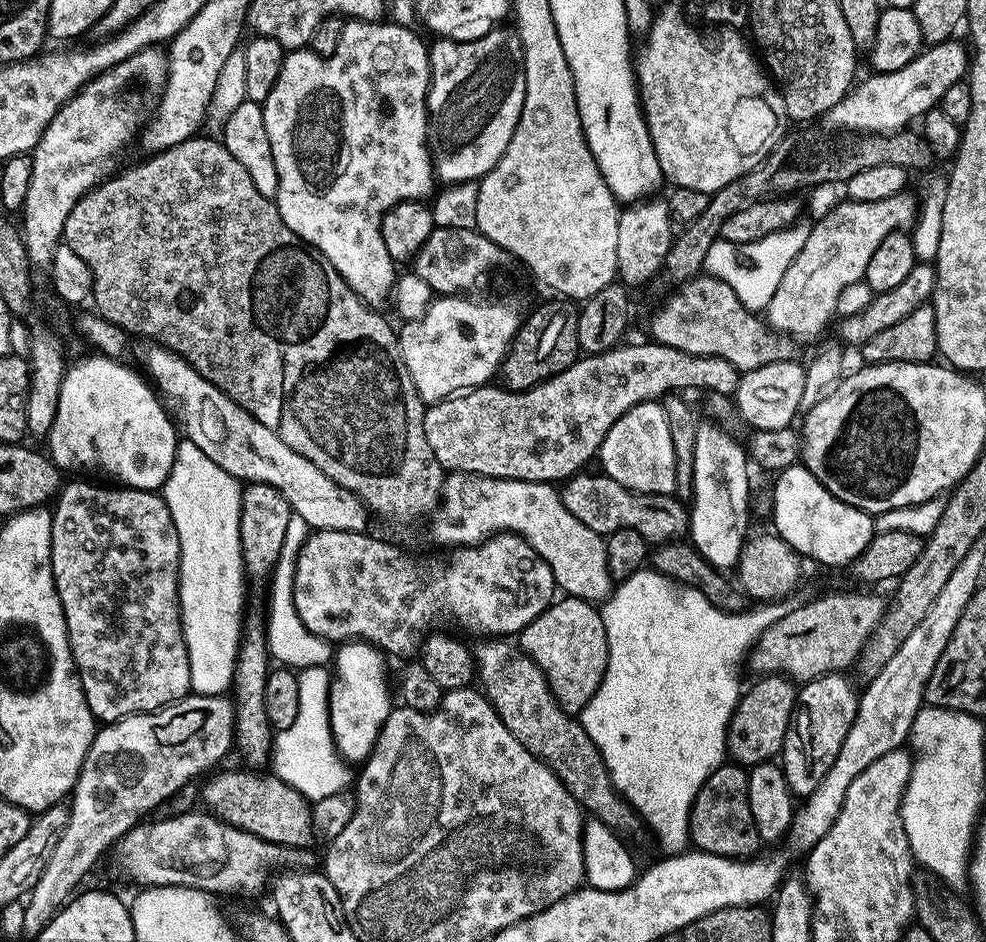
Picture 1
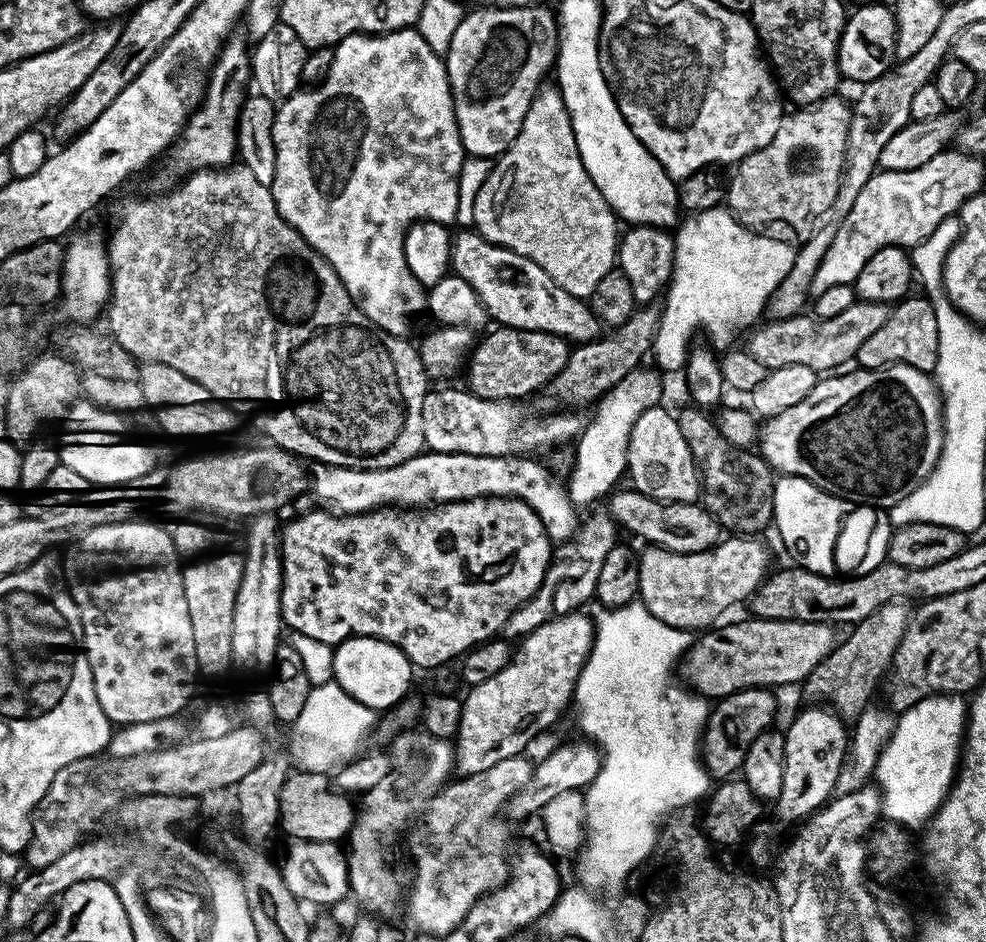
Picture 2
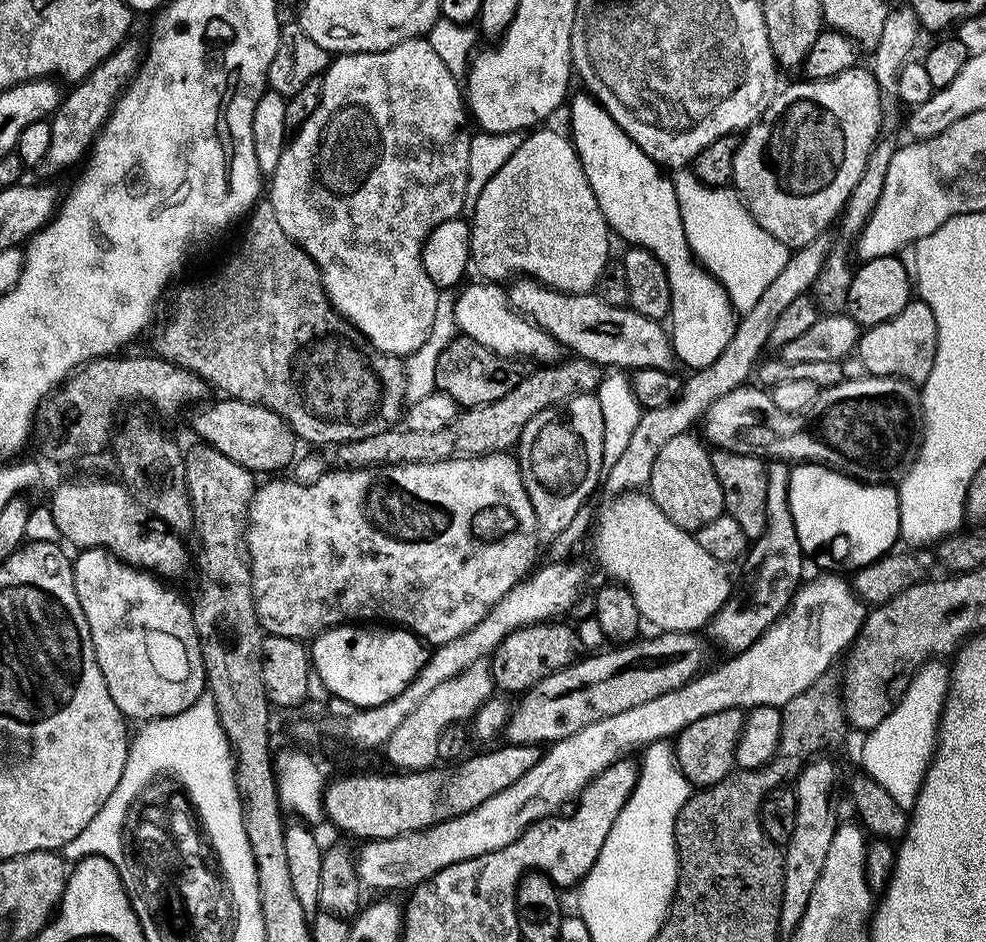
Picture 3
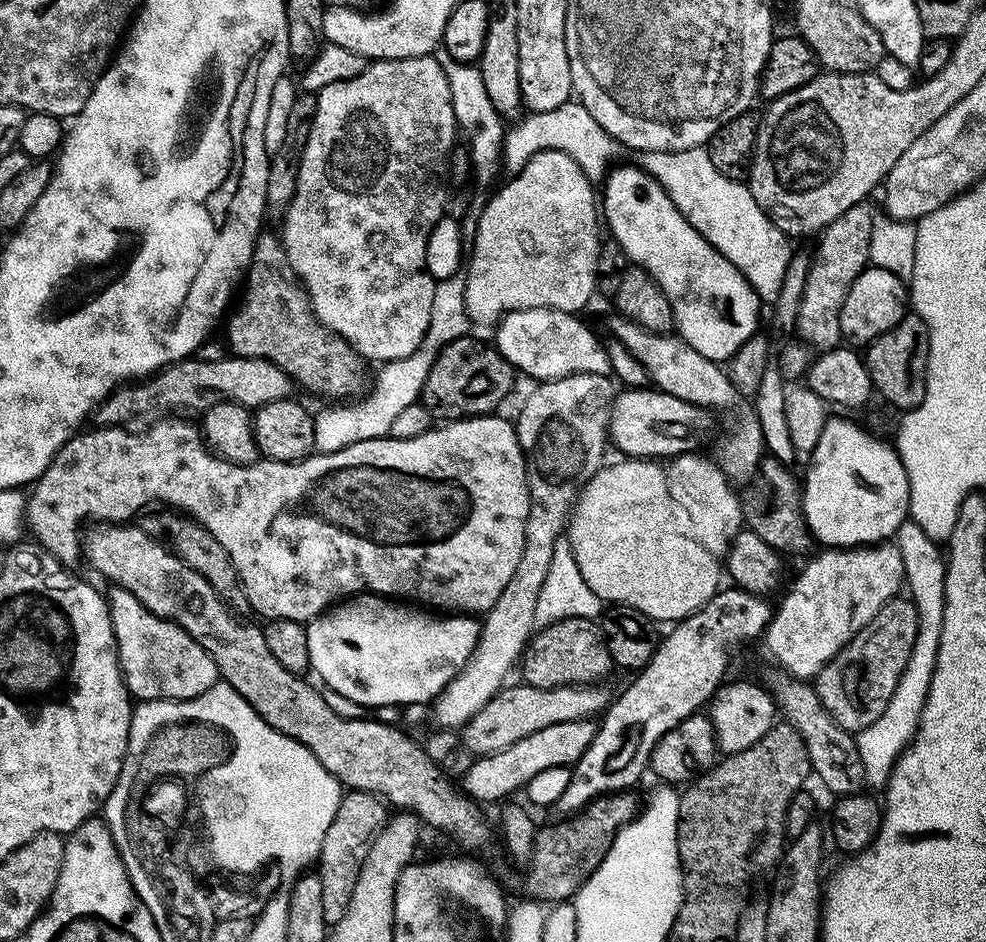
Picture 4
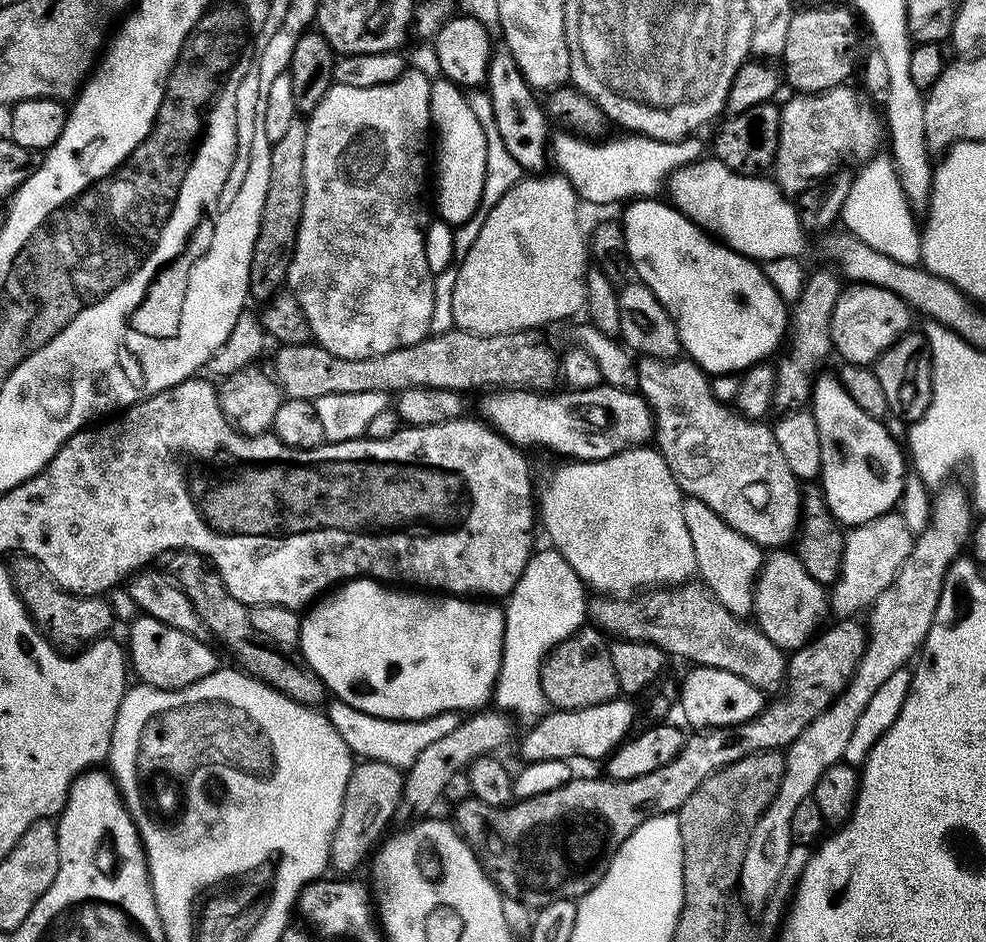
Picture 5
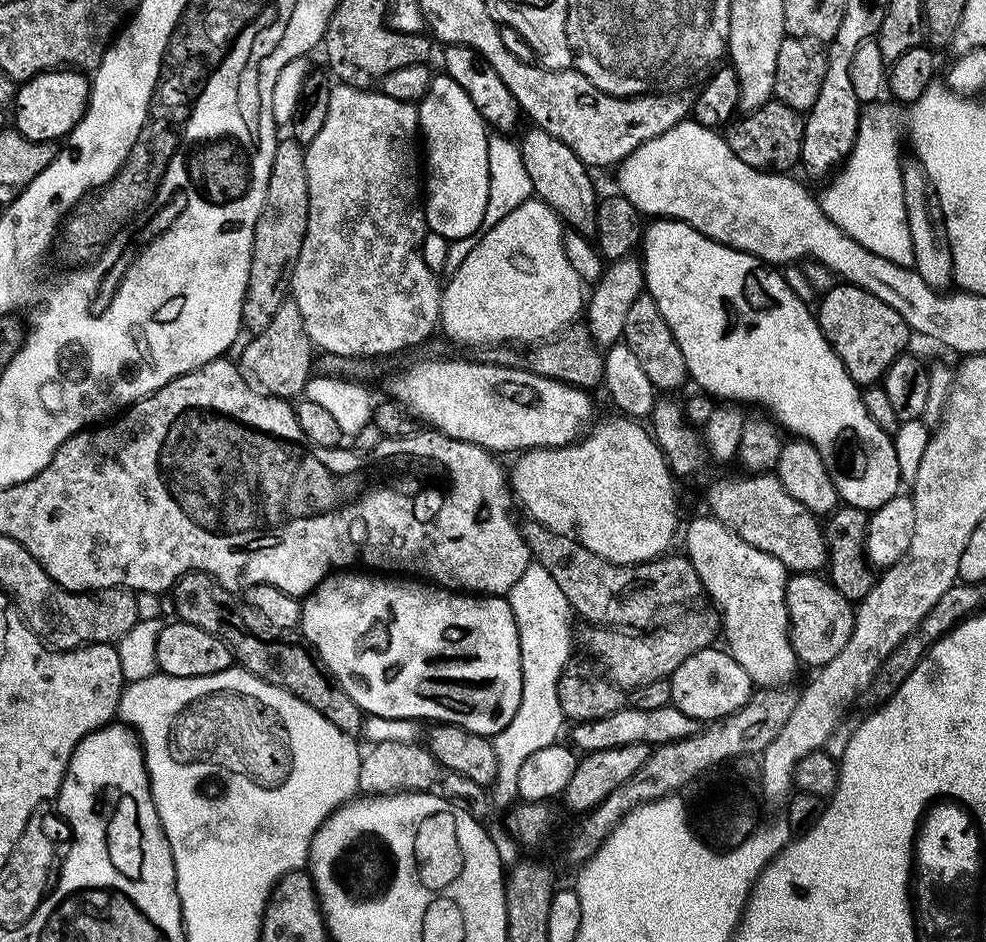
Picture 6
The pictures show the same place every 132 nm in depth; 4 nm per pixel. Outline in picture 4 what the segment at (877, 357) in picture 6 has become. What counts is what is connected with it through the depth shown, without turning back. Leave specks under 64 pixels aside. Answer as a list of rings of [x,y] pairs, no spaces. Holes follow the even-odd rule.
[[[869,266],[862,274],[858,274],[858,278],[854,278],[854,286],[850,286],[846,302],[842,302],[840,335],[852,346],[873,344],[878,337],[886,334],[886,330],[898,326],[909,308],[910,292],[902,277],[890,274],[890,270],[885,268]]]

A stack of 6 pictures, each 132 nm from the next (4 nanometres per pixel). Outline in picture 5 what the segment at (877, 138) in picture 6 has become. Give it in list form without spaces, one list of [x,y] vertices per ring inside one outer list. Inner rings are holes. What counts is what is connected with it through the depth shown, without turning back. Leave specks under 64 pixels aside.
[[[877,154],[863,165],[859,173],[855,173],[849,194],[846,196],[842,224],[849,233],[856,235],[866,246],[874,246],[882,254],[890,254],[894,262],[903,264],[916,264],[916,247],[920,244],[920,236],[912,224],[872,224],[872,212],[868,209],[868,195],[871,192],[881,192],[888,200],[901,199],[900,186],[896,182],[896,168],[892,165],[889,157],[884,154]]]

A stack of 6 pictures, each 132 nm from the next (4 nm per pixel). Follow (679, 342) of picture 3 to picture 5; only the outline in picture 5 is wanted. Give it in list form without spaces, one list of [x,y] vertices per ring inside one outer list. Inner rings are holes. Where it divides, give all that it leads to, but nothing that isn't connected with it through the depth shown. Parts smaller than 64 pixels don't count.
[[[636,198],[625,208],[628,209],[625,210],[624,216],[622,215],[622,223],[624,225],[624,233],[626,234],[626,246],[628,247],[628,263],[634,269],[635,275],[636,272],[640,275],[637,276],[639,283],[644,284],[650,290],[654,290],[658,302],[662,302],[662,306],[666,306],[670,318],[676,324],[676,329],[680,335],[680,347],[686,353],[687,359],[693,360],[706,374],[740,374],[751,368],[753,364],[767,361],[771,357],[768,355],[779,346],[780,339],[782,339],[782,344],[790,328],[789,309],[786,307],[786,302],[778,294],[778,290],[774,290],[767,271],[757,261],[749,258],[749,256],[743,256],[741,252],[735,252],[727,244],[713,238],[703,228],[699,228],[696,223],[689,220],[687,216],[683,216],[671,203],[665,202],[663,204],[660,198]]]

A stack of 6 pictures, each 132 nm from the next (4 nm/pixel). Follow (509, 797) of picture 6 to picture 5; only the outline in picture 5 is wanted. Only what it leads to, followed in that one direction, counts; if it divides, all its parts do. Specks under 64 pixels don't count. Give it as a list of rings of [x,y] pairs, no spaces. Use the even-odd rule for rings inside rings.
[[[545,546],[541,552],[533,551],[503,605],[504,645],[494,689],[497,709],[517,721],[520,719],[524,726],[535,724],[544,715],[546,701],[540,677],[544,660],[563,640],[585,627],[589,599],[584,581],[560,552],[551,546]]]

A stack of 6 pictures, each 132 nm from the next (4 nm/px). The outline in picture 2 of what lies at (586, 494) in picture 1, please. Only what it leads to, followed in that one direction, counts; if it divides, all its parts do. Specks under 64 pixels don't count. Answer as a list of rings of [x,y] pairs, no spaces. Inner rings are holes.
[[[627,490],[611,493],[612,509],[610,515],[621,529],[633,532],[636,536],[648,540],[649,545],[665,548],[671,552],[694,554],[695,552],[708,552],[716,547],[722,539],[722,529],[718,521],[704,509],[703,503],[683,504],[682,502],[668,502],[655,500],[645,492]]]

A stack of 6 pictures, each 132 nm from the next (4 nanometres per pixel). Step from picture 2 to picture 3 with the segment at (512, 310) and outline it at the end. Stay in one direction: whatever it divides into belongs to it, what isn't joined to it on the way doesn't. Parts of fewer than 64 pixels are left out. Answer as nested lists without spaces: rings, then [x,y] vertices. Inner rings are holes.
[[[531,278],[513,279],[506,291],[508,300],[516,311],[546,330],[567,351],[569,348],[569,353],[590,363],[599,366],[616,364],[612,366],[630,368],[628,370],[653,368],[664,372],[673,367],[670,332],[661,321],[646,318],[627,306],[610,306],[594,294],[559,292],[556,288],[547,288]]]

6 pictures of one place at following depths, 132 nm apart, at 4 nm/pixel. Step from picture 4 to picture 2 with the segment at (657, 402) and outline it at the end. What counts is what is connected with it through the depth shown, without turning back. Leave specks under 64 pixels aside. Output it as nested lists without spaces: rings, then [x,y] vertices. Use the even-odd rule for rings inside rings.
[[[888,364],[884,368],[857,367],[856,372],[848,371],[828,374],[817,379],[814,390],[810,390],[810,394],[806,394],[806,398],[802,398],[802,402],[798,402],[798,406],[790,406],[790,410],[782,410],[782,414],[767,417],[759,425],[758,452],[777,473],[806,478],[817,484],[823,492],[840,496],[843,500],[855,500],[858,504],[870,504],[881,510],[890,510],[898,502],[902,502],[902,498],[906,498],[906,494],[914,491],[920,482],[932,473],[938,462],[944,441],[944,409],[940,393],[935,379],[929,373],[918,370],[914,366]]]

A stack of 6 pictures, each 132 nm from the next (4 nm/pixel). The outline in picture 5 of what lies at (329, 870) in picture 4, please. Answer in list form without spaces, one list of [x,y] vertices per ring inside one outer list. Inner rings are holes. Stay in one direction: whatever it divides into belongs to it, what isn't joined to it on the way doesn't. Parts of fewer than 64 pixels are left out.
[[[361,759],[353,767],[350,778],[345,780],[346,790],[342,810],[338,826],[332,835],[332,845],[328,850],[331,871],[336,871],[333,873],[355,873],[352,871],[363,862],[364,855],[366,860],[369,853],[377,847],[381,837],[389,831],[388,823],[395,818],[396,811],[399,813],[402,808],[404,778],[405,773],[401,769],[384,761]]]

